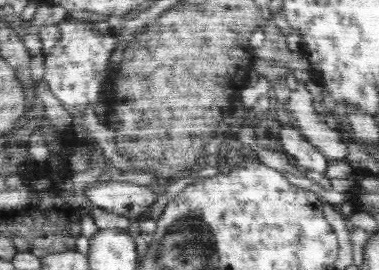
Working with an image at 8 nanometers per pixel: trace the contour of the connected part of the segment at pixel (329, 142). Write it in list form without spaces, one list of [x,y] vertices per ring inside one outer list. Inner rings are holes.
[[[298,82],[295,91],[291,91],[288,101],[284,103],[283,109],[291,112],[296,120],[296,126],[299,132],[308,140],[312,145],[316,146],[320,153],[324,154],[330,160],[345,159],[348,149],[348,137],[338,129],[331,129],[326,123],[320,122],[318,118],[318,111],[313,108],[312,100],[313,94],[308,90],[307,84]]]

